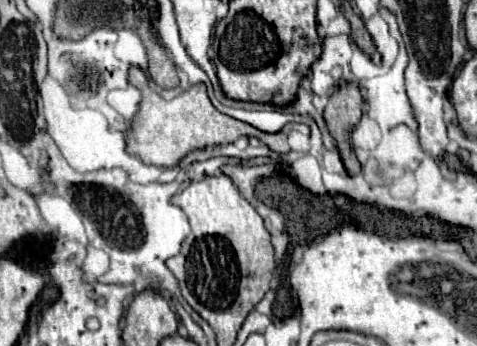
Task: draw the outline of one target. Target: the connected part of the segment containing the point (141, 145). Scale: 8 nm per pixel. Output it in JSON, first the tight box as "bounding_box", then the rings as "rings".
{"bounding_box":[126,67,300,167],"rings":[[[130,67],[130,83],[136,85],[142,93],[140,109],[132,119],[132,125],[128,129],[128,139],[126,139],[126,151],[130,155],[136,155],[142,159],[146,165],[156,165],[156,167],[174,167],[184,159],[190,151],[194,149],[204,149],[204,147],[214,147],[214,145],[224,145],[224,143],[234,143],[238,137],[256,137],[262,143],[266,143],[270,149],[276,153],[288,153],[288,131],[292,127],[300,129],[300,123],[290,123],[286,125],[280,133],[264,133],[248,123],[236,121],[234,117],[228,117],[220,113],[208,99],[206,85],[198,83],[192,85],[192,89],[180,93],[178,97],[166,101],[160,97],[156,91],[148,87],[148,79],[138,67]]]}

